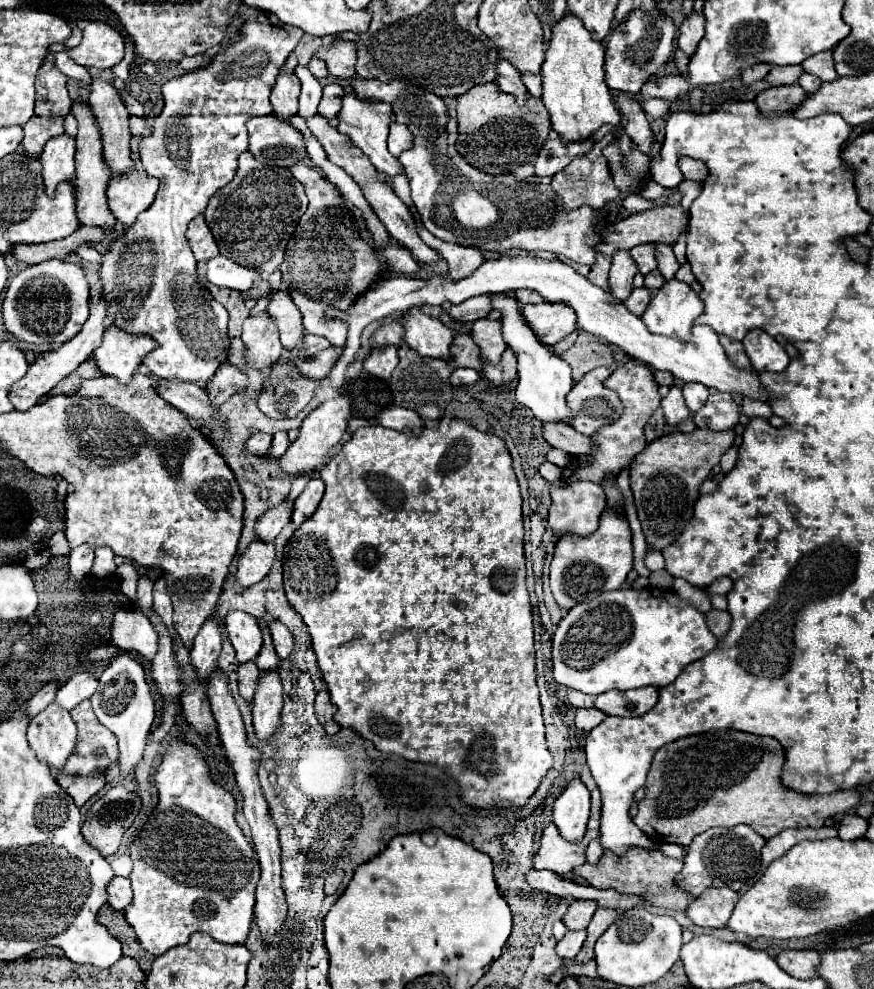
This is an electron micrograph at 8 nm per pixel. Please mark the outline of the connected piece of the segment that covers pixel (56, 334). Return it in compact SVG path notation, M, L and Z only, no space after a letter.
M48 259L20 271L8 285L2 309L6 331L24 343L62 345L72 339L88 319L88 281L80 265Z

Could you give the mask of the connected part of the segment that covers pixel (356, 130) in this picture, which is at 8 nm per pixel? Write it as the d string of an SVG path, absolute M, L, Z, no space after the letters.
M346 93L342 97L342 109L338 113L338 119L340 119L338 129L342 133L346 133L352 139L352 143L364 151L364 155L370 157L376 171L380 171L388 177L396 177L396 175L404 173L402 163L396 157L392 157L387 149L390 121L392 121L392 107L388 103L384 103L384 101L378 101L378 103L362 101L354 93Z

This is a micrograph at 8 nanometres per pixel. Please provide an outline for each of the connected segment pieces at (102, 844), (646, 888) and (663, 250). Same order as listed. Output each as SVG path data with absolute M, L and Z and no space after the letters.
M122 785L112 787L86 813L82 835L104 857L116 853L124 831L140 811L140 797Z
M630 849L624 857L618 857L612 851L604 851L600 863L596 863L596 865L584 863L578 869L572 869L572 873L564 875L564 879L574 881L578 877L578 879L584 879L588 885L598 887L598 889L608 889L610 887L610 889L616 889L618 893L640 895L650 905L656 905L656 907L668 907L668 909L678 907L678 909L684 911L694 901L694 897L684 893L684 891L680 891L676 887L676 883L674 883L674 875L680 873L680 867L682 867L682 861L664 857L658 849L656 851Z
M654 243L654 247L656 247L656 257L658 257L658 269L664 275L664 279L668 281L668 279L674 277L674 273L680 267L680 263L676 261L670 245L658 245L658 243Z

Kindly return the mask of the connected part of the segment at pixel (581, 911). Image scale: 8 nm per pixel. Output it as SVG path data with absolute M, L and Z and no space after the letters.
M574 901L564 915L566 927L568 929L586 929L596 909L598 909L596 901Z

